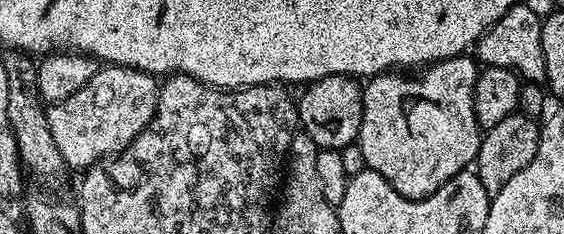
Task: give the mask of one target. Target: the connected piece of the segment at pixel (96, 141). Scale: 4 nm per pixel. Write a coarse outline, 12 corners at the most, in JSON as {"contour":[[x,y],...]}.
{"contour":[[105,64],[48,105],[72,171],[121,153],[152,122],[153,74]]}

